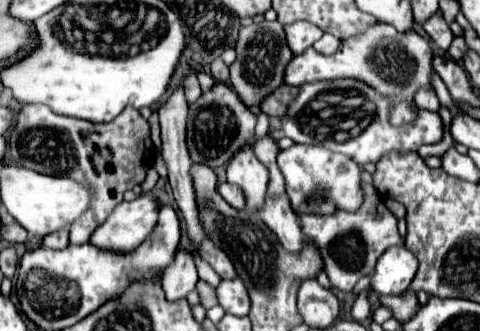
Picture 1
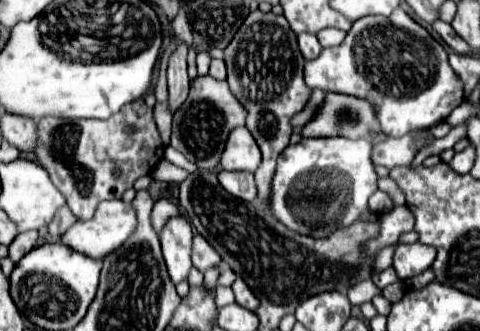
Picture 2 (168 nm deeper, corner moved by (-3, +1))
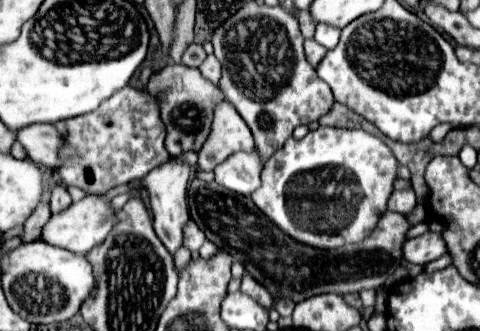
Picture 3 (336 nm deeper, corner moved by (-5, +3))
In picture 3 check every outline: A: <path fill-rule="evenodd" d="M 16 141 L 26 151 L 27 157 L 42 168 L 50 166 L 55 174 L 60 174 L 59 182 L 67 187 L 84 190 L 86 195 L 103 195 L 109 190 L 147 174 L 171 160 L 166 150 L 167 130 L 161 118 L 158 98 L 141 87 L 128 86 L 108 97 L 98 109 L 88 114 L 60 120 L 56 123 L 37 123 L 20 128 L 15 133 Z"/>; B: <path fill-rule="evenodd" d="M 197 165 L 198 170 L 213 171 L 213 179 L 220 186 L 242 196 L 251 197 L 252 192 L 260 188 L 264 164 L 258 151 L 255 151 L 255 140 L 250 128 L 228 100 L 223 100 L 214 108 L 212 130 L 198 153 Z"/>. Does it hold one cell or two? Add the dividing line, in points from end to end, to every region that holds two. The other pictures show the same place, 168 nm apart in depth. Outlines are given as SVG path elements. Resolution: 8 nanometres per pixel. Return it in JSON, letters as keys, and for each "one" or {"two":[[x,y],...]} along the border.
{"A":{"two":[[53,123],[52,125],[61,140],[58,149],[60,163],[56,170]]},"B":{"two":[[254,151],[235,151],[212,170]]}}

